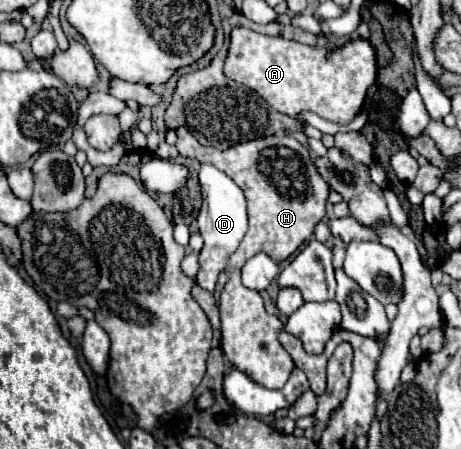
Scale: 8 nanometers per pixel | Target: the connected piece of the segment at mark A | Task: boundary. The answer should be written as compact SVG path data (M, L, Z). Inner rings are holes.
M244 27L232 29L230 47L228 47L228 55L224 61L224 75L230 77L232 81L238 81L254 89L278 113L284 113L288 117L298 117L300 111L308 109L328 121L346 125L360 113L364 99L366 99L366 91L376 81L378 65L376 65L374 45L368 39L352 39L336 49L328 49L326 37L322 33L316 35L316 39L318 43L310 47L302 43L266 43L266 35L256 35L252 39L252 55L250 55L250 29L244 29Z

